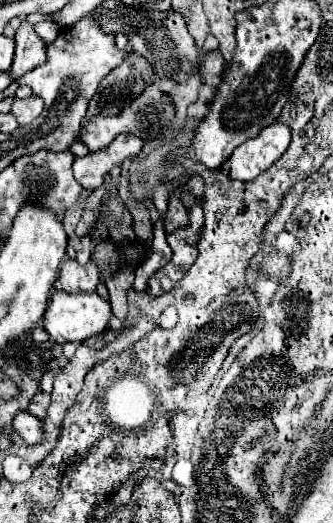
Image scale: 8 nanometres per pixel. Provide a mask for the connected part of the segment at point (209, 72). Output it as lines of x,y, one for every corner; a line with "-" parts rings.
220,50
206,54
200,64
200,76
202,76
204,84
208,84
208,86
218,86
222,82
224,70
226,70
226,60
220,54

